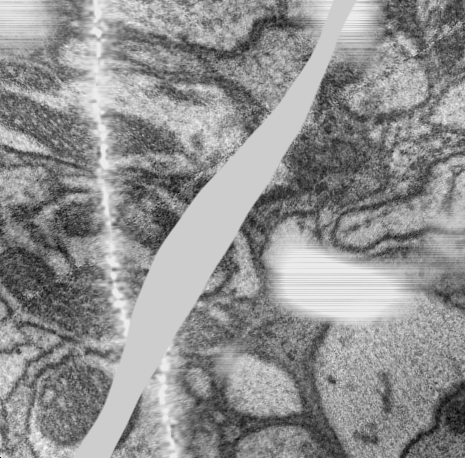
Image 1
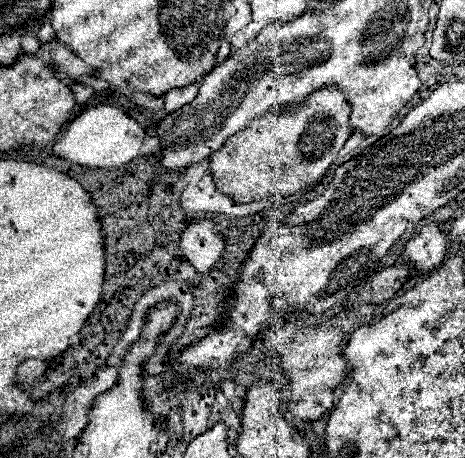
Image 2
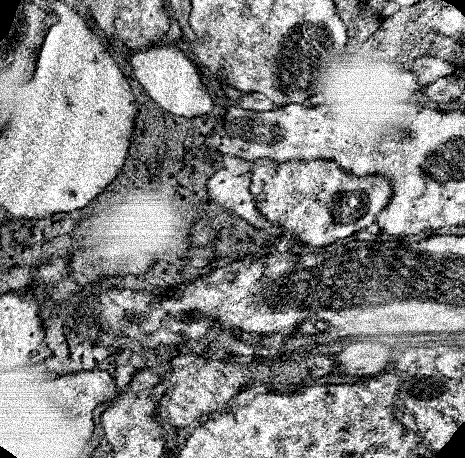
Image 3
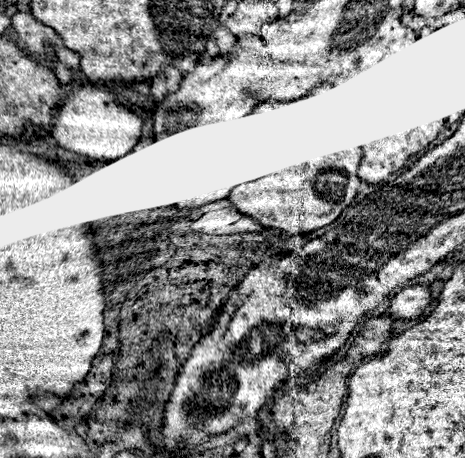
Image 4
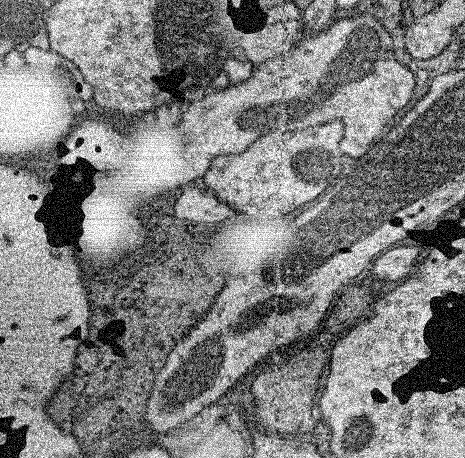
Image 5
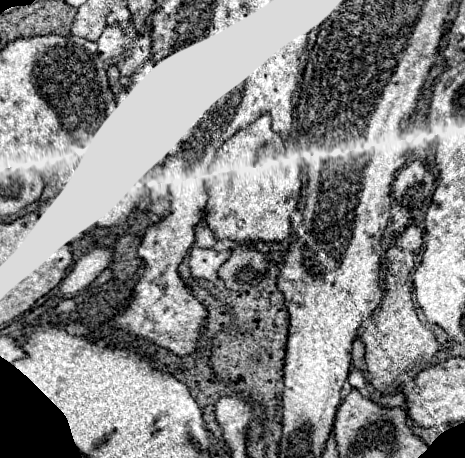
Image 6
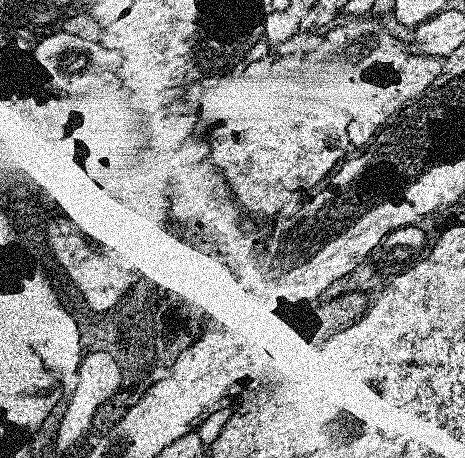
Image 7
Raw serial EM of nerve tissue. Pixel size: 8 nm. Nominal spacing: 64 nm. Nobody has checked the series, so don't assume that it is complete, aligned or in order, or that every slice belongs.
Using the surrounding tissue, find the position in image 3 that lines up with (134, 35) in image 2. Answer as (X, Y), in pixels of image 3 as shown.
(251, 32)

